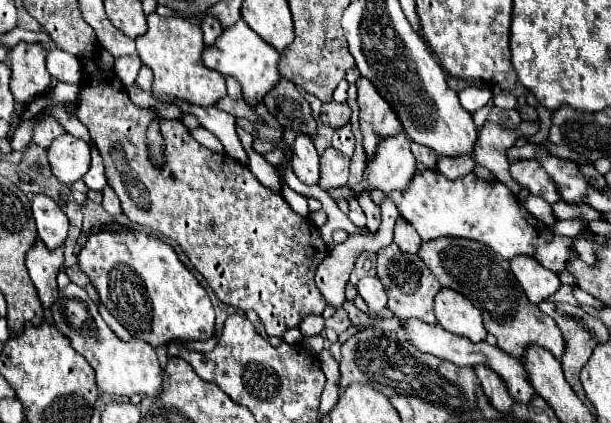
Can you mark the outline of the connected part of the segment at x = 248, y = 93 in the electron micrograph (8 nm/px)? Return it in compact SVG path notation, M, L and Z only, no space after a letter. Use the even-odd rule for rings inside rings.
M239 19L233 27L225 29L225 33L221 33L215 45L205 47L203 53L203 63L209 69L215 69L223 75L233 75L241 83L243 99L247 103L259 103L263 95L279 81L277 61L279 61L279 53L271 45L267 45L259 35L255 35L243 19Z

